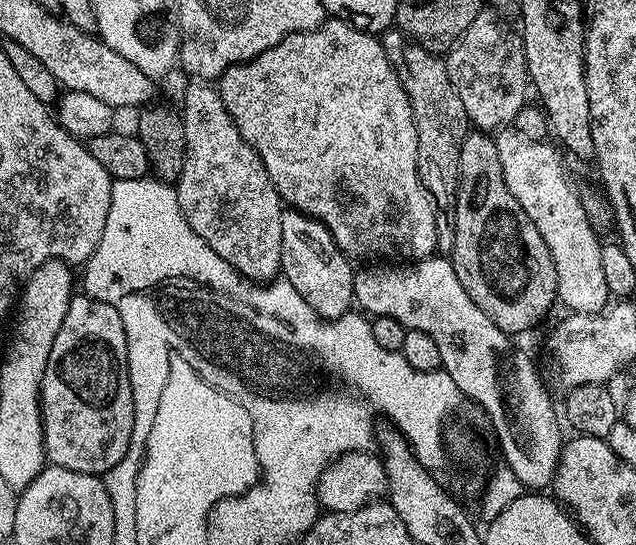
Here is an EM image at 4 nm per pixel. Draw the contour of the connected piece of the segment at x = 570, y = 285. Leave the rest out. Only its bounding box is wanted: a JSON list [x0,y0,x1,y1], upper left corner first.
[495,127,611,315]

